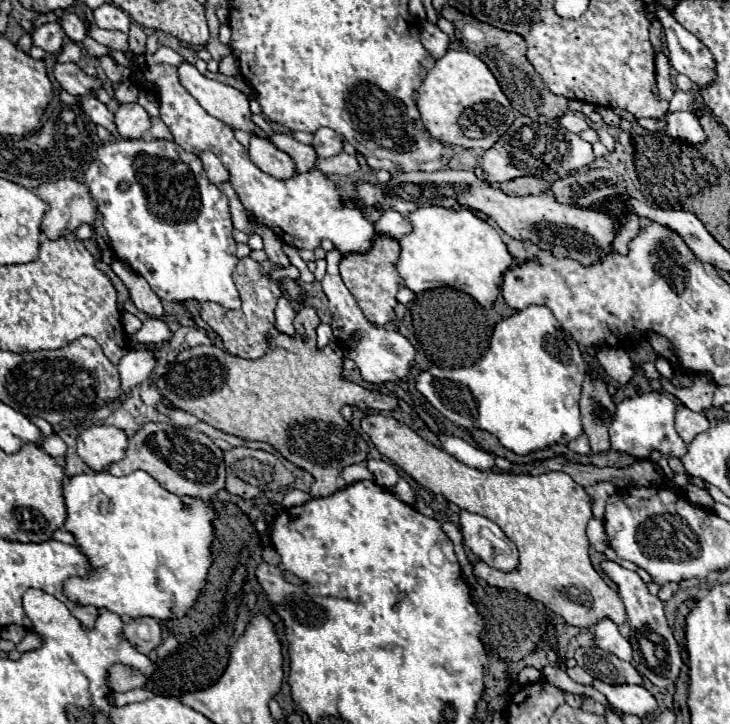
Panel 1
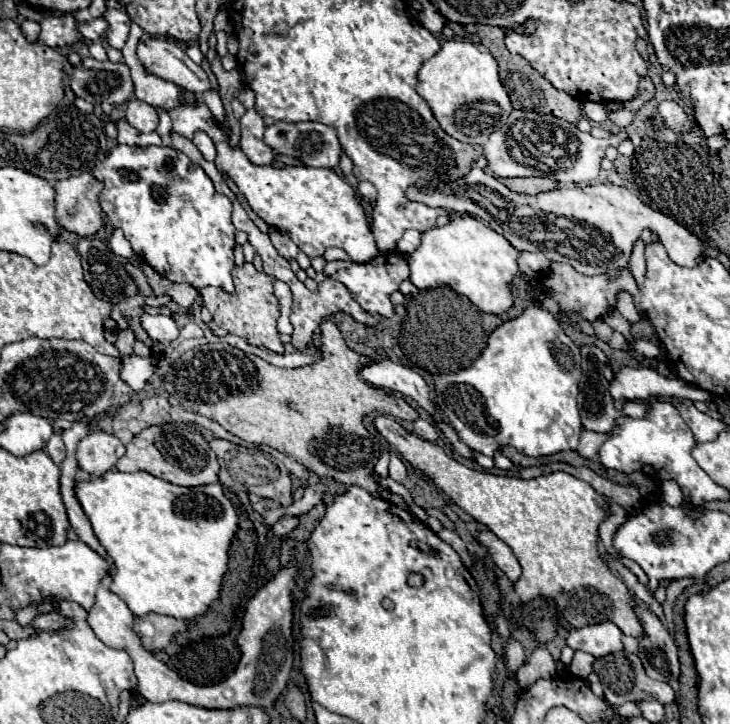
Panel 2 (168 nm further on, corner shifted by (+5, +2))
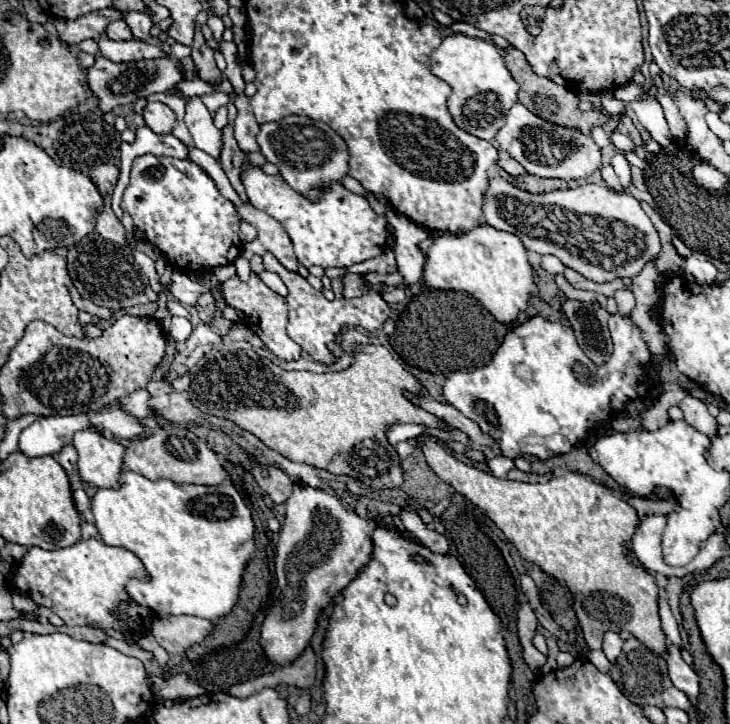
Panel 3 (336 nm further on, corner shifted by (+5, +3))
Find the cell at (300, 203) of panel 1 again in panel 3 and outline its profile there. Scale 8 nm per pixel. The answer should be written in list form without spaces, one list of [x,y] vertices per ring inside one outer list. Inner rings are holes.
[[[249,166],[243,172],[249,202],[281,222],[289,234],[301,266],[347,268],[379,256],[387,246],[387,220],[377,216],[363,196],[349,192],[343,184],[331,184],[319,202],[311,202],[295,192],[279,174],[267,176],[261,168]]]

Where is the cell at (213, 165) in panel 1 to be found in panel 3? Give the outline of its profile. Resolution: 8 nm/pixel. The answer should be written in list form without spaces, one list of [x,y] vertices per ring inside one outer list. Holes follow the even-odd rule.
[[[191,96],[187,100],[187,108],[185,108],[185,126],[189,128],[189,132],[193,134],[195,146],[207,154],[211,154],[213,158],[219,156],[221,152],[221,130],[215,128],[213,118],[209,114],[209,110],[205,108],[205,104],[201,102],[199,96]]]

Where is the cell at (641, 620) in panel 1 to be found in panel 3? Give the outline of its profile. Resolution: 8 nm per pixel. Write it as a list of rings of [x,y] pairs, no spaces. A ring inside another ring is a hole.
[[[669,646],[667,666],[669,666],[671,682],[673,682],[681,692],[685,692],[691,702],[697,702],[697,700],[701,698],[699,676],[697,676],[697,672],[683,660],[681,652],[679,652],[675,646]]]

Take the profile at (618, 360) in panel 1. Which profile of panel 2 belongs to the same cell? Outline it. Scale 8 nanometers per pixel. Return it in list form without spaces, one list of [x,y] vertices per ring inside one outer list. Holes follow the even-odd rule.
[[[621,367],[611,383],[613,399],[651,399],[651,397],[679,397],[691,401],[709,401],[711,395],[689,385],[683,379],[667,379],[649,367]]]

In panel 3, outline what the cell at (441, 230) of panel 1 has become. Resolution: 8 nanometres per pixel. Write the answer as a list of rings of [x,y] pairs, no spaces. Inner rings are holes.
[[[483,224],[465,236],[441,234],[435,238],[427,252],[425,282],[439,290],[463,290],[475,296],[499,322],[511,324],[529,306],[535,274],[519,236]]]

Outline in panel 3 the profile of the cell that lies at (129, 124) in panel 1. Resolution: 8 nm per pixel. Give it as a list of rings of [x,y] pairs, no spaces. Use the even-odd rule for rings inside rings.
[[[161,102],[147,104],[145,112],[143,112],[143,118],[155,134],[169,134],[175,126],[175,120],[177,120],[175,112],[169,106],[161,104]]]

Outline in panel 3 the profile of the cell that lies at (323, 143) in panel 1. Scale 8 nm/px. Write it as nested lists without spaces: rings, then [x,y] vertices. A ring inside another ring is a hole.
[[[291,114],[279,122],[265,122],[255,140],[265,160],[275,164],[283,180],[307,200],[319,202],[321,192],[333,182],[343,182],[349,172],[349,150],[345,140],[321,120]]]

